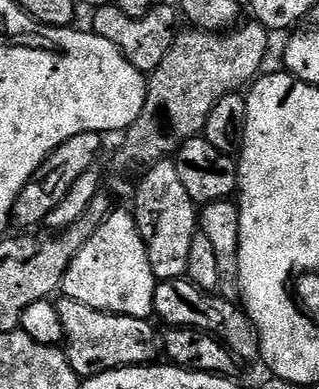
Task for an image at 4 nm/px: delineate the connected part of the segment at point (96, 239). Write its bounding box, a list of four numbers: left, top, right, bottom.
[61,210,156,319]

